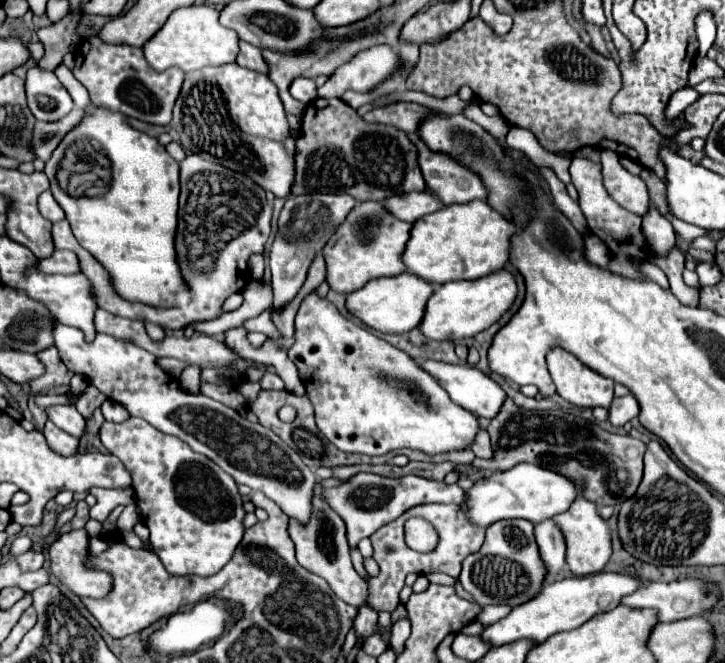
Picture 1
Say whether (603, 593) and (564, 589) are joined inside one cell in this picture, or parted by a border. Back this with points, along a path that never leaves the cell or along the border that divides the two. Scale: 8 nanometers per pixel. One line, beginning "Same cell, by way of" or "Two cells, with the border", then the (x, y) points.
Same cell, by way of (584, 591)

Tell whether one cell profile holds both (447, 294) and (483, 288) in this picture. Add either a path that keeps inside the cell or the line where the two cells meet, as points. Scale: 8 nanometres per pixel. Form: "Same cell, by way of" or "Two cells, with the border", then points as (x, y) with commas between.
Same cell, by way of (465, 294)

